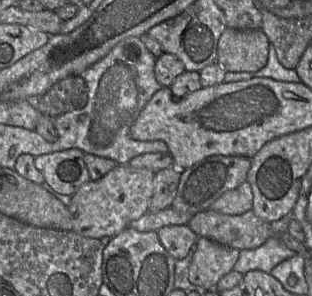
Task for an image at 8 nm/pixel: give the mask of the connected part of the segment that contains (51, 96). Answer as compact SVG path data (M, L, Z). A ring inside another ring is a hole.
M78 75L58 81L43 96L28 102L41 114L56 117L84 108L87 101L87 85Z

